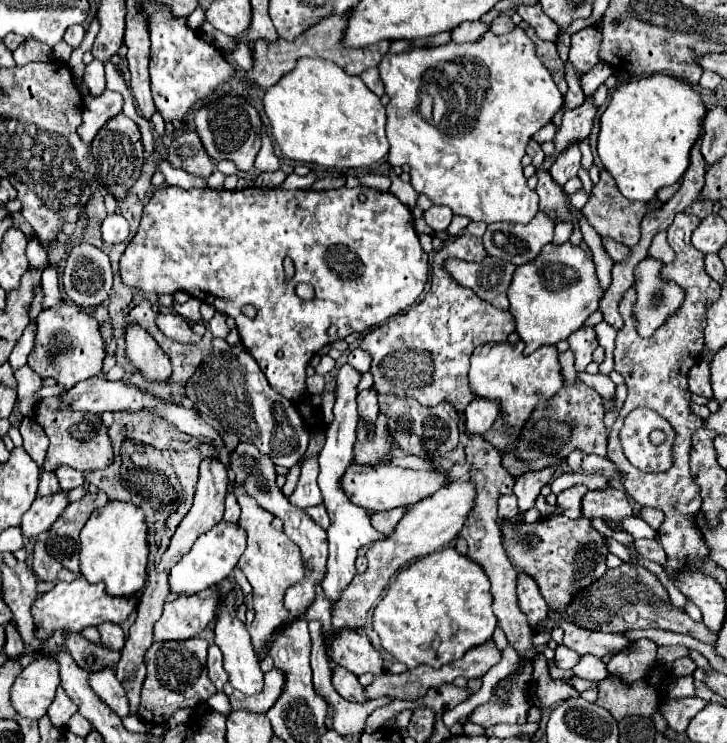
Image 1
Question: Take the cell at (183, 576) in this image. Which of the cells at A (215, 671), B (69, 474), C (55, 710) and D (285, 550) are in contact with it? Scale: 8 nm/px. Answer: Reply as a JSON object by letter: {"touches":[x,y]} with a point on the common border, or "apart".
{"A":"apart","B":"apart","C":"apart","D":{"touches":[246,541]}}

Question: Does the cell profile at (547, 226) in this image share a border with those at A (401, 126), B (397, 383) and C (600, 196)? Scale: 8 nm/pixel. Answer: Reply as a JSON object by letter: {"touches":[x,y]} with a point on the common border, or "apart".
{"A":{"touches":[513,222]},"B":{"touches":[484,246]},"C":"apart"}

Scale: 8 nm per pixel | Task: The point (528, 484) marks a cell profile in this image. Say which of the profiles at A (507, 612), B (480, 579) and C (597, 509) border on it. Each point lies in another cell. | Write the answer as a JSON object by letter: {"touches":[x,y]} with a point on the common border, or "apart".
{"A":{"touches":[512,485]},"B":"apart","C":"apart"}

